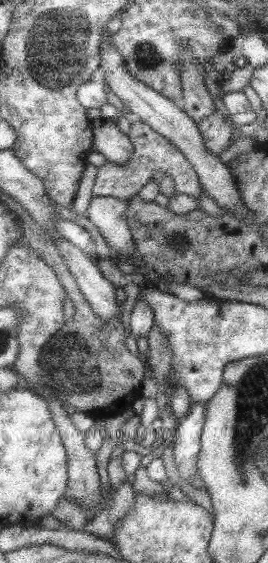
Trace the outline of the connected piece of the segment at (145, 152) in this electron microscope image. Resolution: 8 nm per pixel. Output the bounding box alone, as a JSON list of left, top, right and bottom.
[92,118,201,202]

